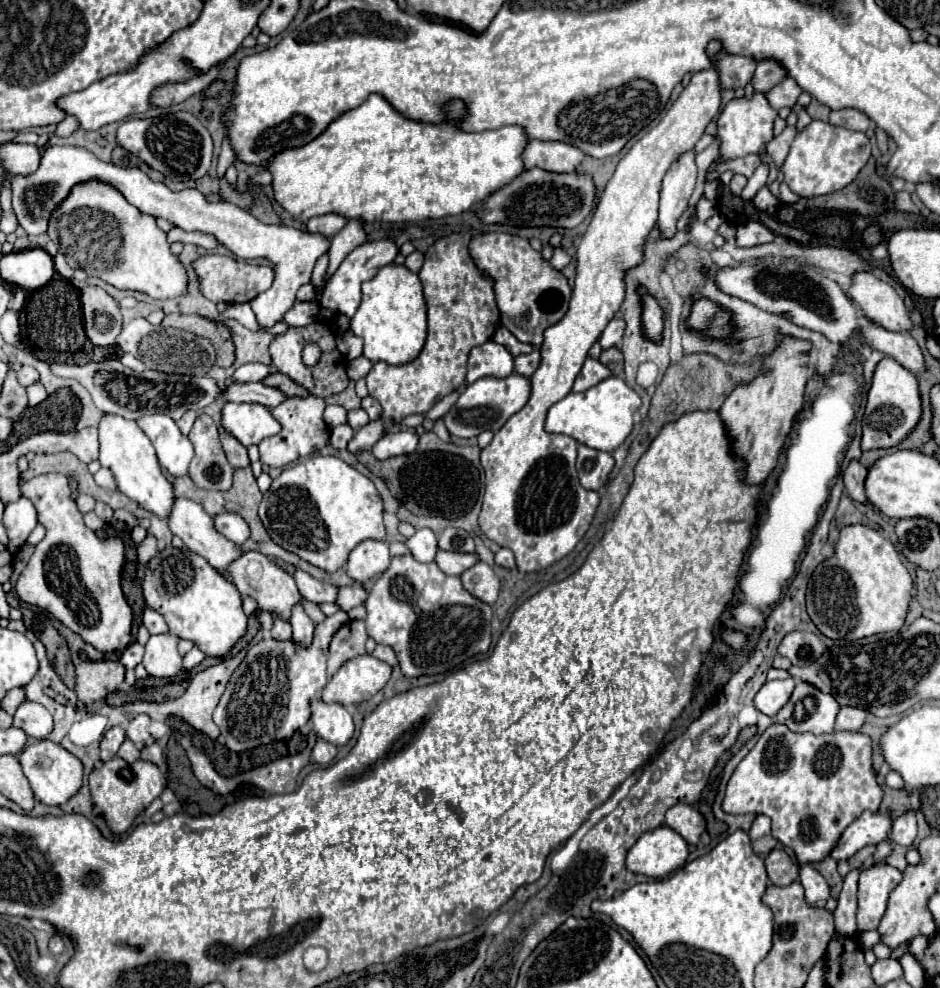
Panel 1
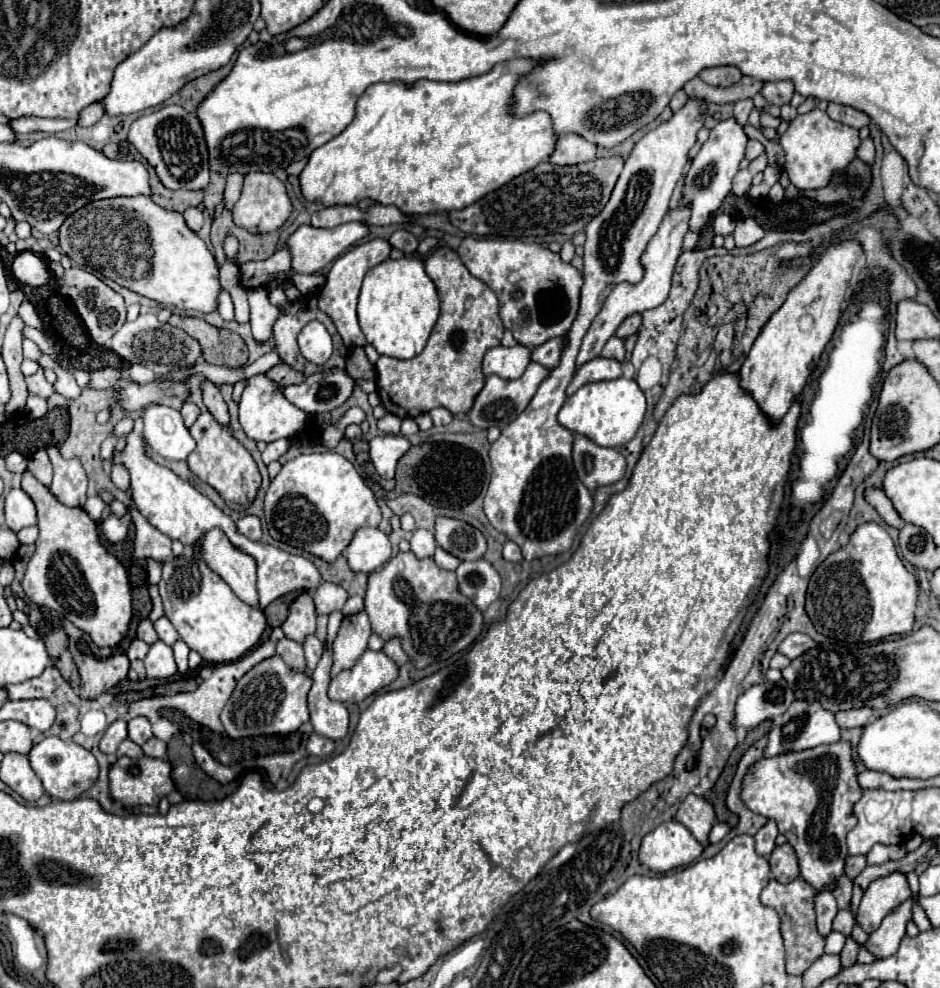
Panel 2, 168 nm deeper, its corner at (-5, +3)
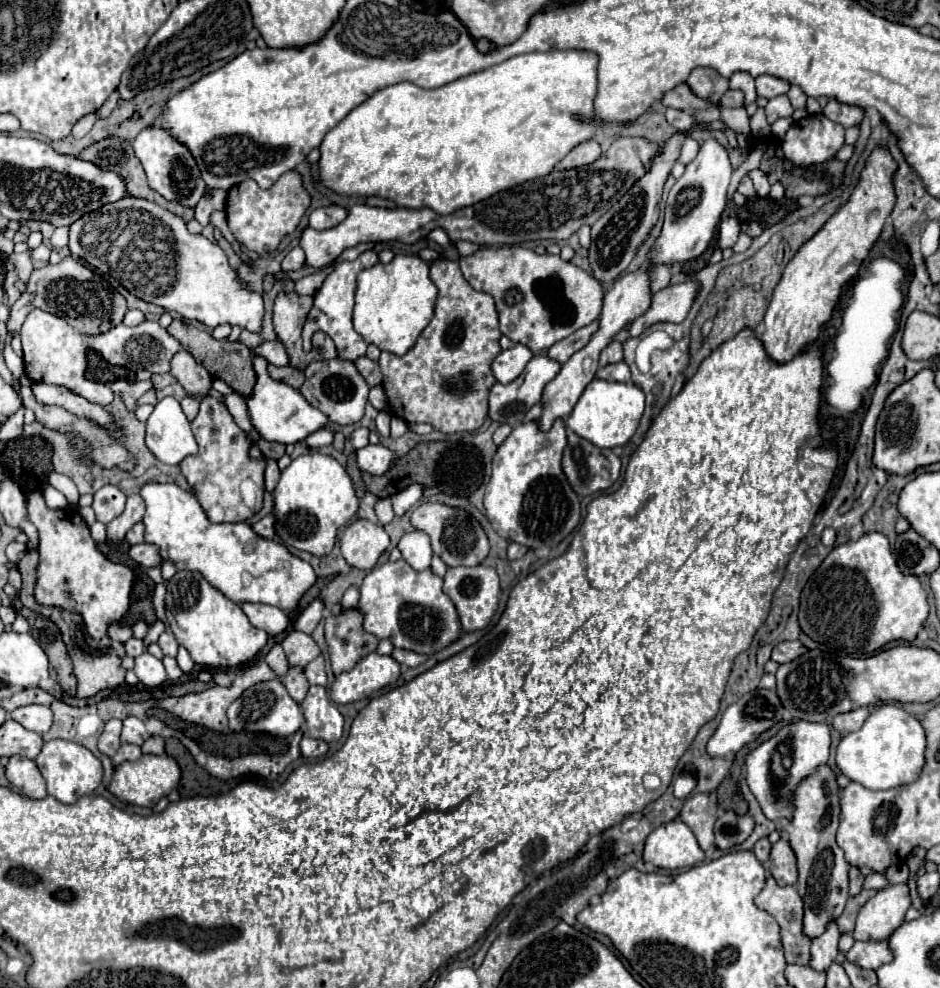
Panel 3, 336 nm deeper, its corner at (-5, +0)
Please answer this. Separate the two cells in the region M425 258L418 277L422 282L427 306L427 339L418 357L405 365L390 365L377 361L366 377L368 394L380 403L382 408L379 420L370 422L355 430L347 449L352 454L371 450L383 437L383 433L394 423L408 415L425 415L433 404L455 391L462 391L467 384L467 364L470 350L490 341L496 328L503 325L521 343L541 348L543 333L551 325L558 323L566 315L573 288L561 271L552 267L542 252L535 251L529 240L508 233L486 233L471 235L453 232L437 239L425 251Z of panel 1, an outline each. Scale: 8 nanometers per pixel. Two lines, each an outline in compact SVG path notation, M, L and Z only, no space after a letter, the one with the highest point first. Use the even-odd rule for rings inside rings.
M453 232L447 237L434 241L428 251L425 251L423 265L417 275L422 282L427 306L427 339L418 357L405 365L394 366L385 361L373 363L366 377L366 383L369 396L377 399L382 405L381 418L377 421L370 420L368 424L355 430L347 445L348 451L351 451L352 454L363 450L370 451L372 446L383 437L383 433L394 423L398 423L401 418L414 415L414 413L425 415L433 404L440 401L445 395L462 391L467 384L467 364L470 350L492 340L496 328L500 326L500 311L496 305L492 280L484 277L484 274L476 268L476 264L468 255L467 246L470 236L470 233L461 235Z
M508 233L473 234L467 249L476 268L492 280L501 325L521 343L541 348L544 330L568 312L573 288L564 274L554 269L542 252L532 249L528 239Z

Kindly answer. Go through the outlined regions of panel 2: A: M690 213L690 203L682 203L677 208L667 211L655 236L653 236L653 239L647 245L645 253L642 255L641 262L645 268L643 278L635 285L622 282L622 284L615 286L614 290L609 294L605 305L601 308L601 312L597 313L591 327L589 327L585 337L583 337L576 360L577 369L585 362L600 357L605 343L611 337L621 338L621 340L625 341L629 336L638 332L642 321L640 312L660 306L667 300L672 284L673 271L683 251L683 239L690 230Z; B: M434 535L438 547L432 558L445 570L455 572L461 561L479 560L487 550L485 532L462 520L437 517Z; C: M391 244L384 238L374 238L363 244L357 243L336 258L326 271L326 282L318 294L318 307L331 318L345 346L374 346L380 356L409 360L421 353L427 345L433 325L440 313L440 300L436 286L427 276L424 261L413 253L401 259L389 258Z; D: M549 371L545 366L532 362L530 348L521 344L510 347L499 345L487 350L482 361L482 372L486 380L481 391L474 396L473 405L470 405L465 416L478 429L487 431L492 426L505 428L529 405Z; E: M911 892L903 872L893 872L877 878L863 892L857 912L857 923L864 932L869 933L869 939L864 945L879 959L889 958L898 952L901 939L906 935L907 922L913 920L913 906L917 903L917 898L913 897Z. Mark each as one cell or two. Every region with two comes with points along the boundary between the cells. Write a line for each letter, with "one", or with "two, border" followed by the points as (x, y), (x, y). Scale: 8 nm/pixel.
A: two, border (639, 313), (629, 315), (616, 328), (614, 336)
B: two, border (438, 547), (442, 547), (462, 560)
C: two, border (389, 258), (373, 265), (364, 274), (361, 282), (355, 310), (358, 326), (366, 343)
D: two, border (531, 361), (523, 373), (514, 379), (506, 379), (495, 374), (486, 377)
E: two, border (912, 896), (901, 901), (869, 934)

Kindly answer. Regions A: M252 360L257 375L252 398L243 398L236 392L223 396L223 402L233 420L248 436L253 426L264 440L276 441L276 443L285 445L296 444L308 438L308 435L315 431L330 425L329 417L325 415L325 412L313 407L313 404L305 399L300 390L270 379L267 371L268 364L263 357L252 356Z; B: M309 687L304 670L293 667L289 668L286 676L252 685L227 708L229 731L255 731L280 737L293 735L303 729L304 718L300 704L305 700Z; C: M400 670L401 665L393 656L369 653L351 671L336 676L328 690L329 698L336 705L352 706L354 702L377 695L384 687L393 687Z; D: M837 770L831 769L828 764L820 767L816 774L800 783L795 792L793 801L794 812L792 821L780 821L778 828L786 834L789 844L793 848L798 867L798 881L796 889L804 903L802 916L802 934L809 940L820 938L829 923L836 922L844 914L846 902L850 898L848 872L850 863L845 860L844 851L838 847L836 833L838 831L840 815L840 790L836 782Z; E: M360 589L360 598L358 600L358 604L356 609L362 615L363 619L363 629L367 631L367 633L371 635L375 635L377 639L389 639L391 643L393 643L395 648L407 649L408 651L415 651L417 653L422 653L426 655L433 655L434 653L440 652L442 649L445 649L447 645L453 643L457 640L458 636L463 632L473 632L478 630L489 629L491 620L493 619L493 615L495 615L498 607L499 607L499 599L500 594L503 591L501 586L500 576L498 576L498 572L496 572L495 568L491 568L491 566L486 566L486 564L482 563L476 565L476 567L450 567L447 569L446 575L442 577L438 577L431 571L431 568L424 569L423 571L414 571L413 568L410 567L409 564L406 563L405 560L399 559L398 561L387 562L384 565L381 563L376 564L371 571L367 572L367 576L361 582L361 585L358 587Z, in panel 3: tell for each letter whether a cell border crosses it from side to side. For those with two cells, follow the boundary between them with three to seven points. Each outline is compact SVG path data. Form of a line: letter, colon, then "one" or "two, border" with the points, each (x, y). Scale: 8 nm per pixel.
A: two, border (246, 398), (246, 407), (252, 425)
B: two, border (280, 678), (285, 690), (299, 704)
C: one
D: one
E: two, border (442, 578), (442, 590), (453, 603), (456, 609), (457, 621), (462, 630)

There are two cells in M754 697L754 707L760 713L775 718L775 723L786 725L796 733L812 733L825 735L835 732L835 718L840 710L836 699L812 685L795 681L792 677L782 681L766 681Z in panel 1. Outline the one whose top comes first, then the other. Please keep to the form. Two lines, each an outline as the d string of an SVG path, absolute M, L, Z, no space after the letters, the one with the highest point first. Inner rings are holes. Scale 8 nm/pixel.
M792 677L782 681L766 681L753 699L755 709L775 718L776 713L790 700L795 686L796 681Z
M796 681L790 700L776 713L775 723L784 724L790 731L796 733L831 734L835 732L835 718L840 707L832 695L815 689L808 683Z

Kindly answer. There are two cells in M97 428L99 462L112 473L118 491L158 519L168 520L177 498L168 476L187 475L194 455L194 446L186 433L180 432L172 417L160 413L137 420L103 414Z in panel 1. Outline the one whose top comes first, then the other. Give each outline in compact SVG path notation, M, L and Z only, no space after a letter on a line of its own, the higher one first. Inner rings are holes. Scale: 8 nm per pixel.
M152 414L137 419L156 451L158 462L168 476L188 474L194 455L194 446L186 433L180 432L177 422L169 415Z
M103 414L97 428L99 430L99 462L101 467L112 473L118 491L146 511L154 513L158 519L168 520L177 496L167 473L158 462L152 442L144 431L141 431L137 420Z

